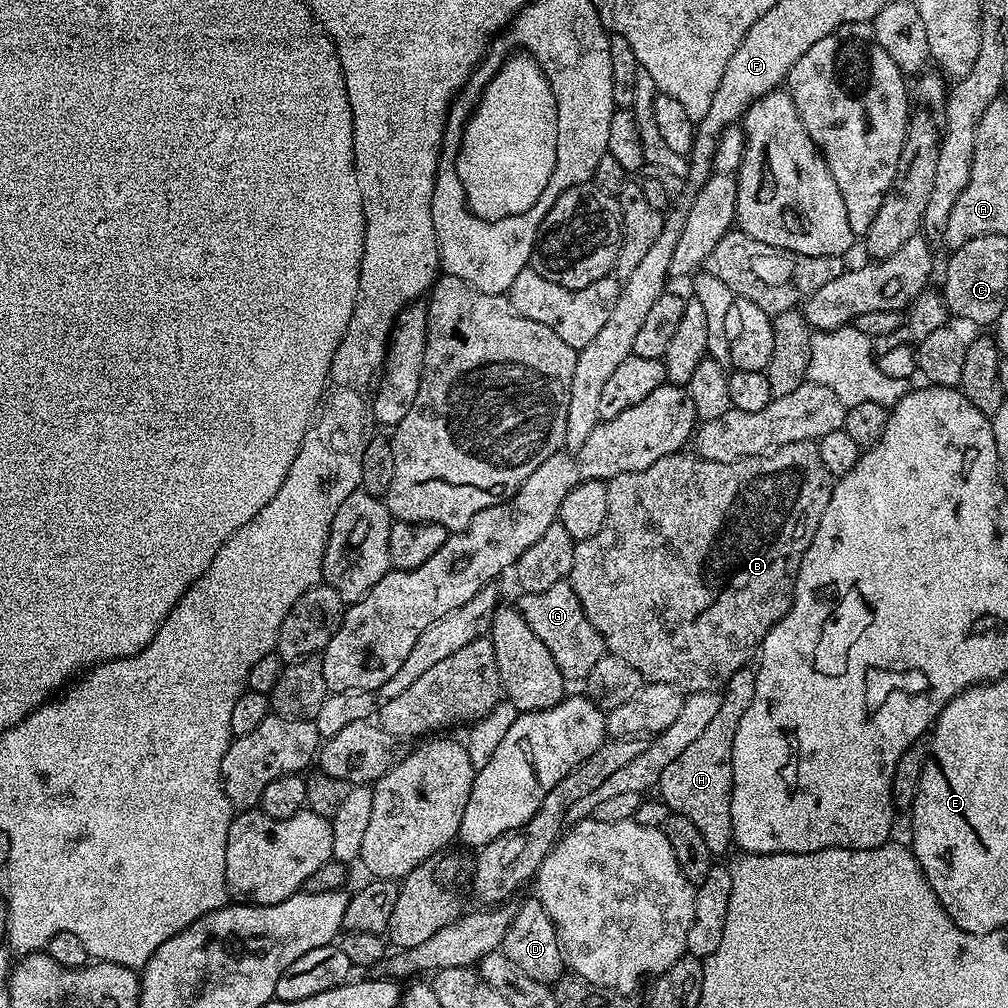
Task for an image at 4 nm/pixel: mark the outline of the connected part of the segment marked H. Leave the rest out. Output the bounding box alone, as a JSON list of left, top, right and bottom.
[658,667,756,858]

